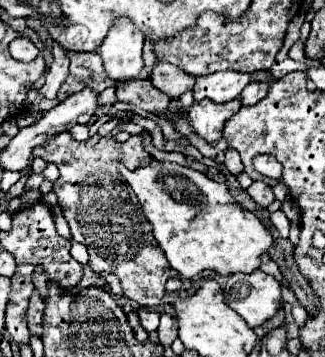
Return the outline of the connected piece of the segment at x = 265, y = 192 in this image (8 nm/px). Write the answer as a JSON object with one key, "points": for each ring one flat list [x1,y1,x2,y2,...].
{"points":[[253,182,253,184,247,188,247,194,249,194,261,208,267,208,267,206,275,200,271,186,267,186,265,182]]}

